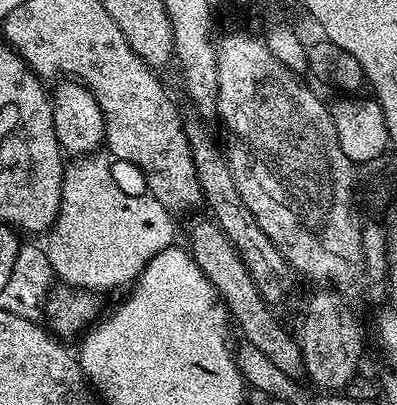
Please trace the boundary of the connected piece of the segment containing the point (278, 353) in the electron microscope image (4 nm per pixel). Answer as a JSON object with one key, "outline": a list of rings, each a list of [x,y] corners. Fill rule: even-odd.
{"outline":[[[213,219],[198,221],[190,229],[190,245],[188,252],[194,258],[195,263],[204,271],[204,275],[218,288],[218,294],[230,310],[233,322],[242,328],[245,344],[264,351],[284,375],[295,379],[305,374],[305,363],[302,361],[302,348],[299,342],[282,330],[280,322],[274,318],[275,310],[267,305],[266,300],[256,291],[256,283],[252,283],[252,275],[244,267],[240,255],[234,249],[234,244],[224,235],[224,231]]]}

